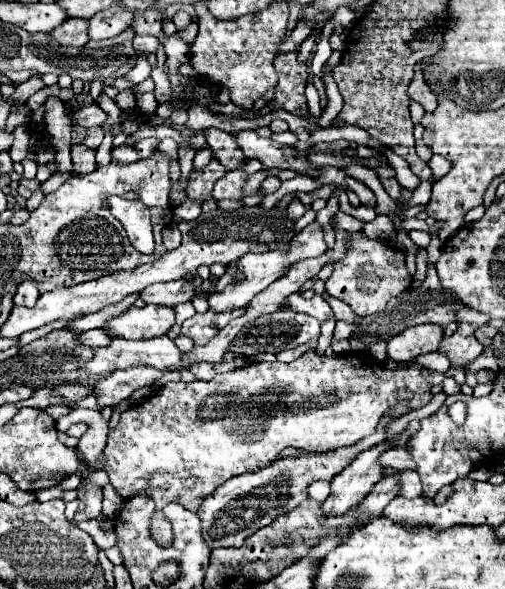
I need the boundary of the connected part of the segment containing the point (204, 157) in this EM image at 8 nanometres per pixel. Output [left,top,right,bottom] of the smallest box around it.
[193,148,213,170]

